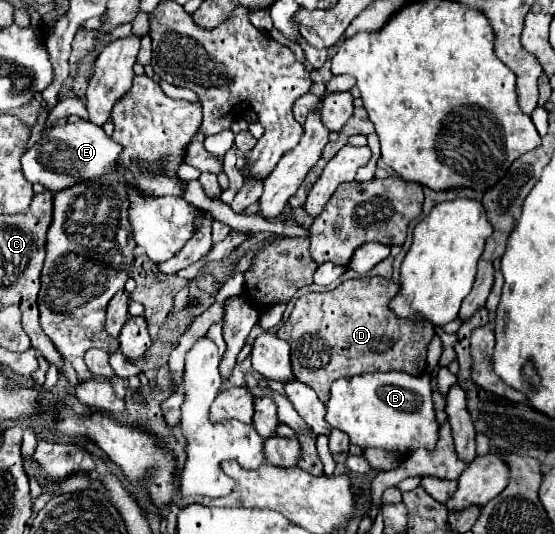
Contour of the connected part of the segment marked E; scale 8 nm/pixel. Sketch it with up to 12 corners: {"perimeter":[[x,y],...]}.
{"perimeter":[[87,123],[51,127],[23,157],[61,191],[115,171],[121,145]]}

